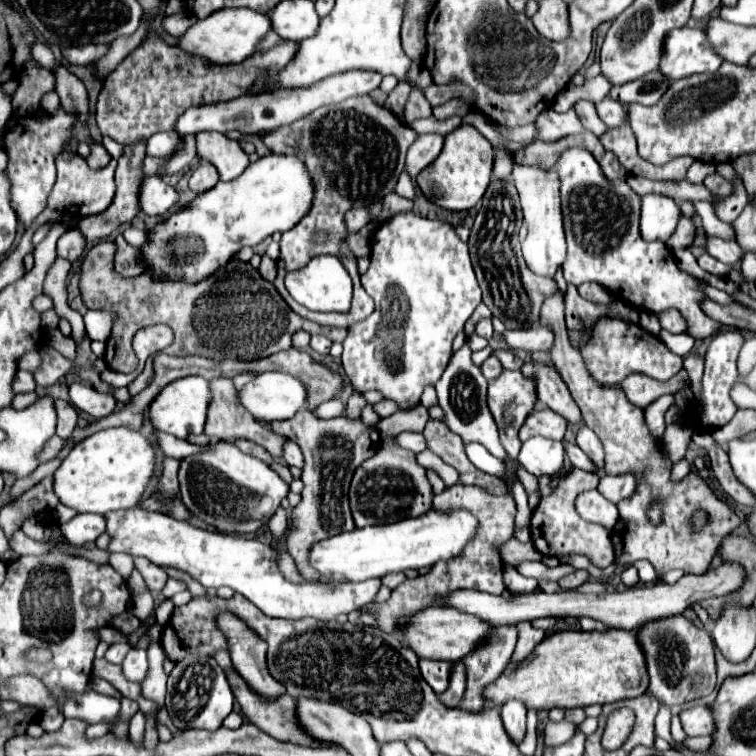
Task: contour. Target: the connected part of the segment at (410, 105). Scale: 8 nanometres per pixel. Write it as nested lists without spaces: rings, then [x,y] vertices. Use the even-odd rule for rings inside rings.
[[[413,90],[409,96],[409,102],[405,104],[405,120],[417,120],[417,118],[429,118],[431,116],[431,104],[427,98],[419,92]]]

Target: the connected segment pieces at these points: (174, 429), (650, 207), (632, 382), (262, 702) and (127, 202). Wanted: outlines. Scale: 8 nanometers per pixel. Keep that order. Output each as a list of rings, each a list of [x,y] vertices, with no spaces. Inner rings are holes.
[[[187,376],[187,378],[175,380],[173,384],[167,384],[167,388],[163,388],[163,392],[159,392],[159,396],[155,396],[155,400],[149,406],[149,416],[157,430],[173,434],[177,438],[187,438],[191,432],[193,434],[203,432],[209,402],[211,402],[209,380],[205,380],[201,376]]]
[[[649,194],[641,198],[641,236],[645,240],[667,242],[673,234],[681,210],[677,202],[665,194]]]
[[[681,370],[675,378],[671,378],[667,382],[659,382],[655,378],[647,378],[641,374],[631,374],[619,386],[633,404],[637,404],[639,408],[645,408],[659,396],[677,394],[681,388],[689,386],[689,378],[687,378],[685,370]]]
[[[233,666],[227,668],[225,674],[227,674],[227,680],[229,680],[229,684],[231,684],[231,690],[233,690],[237,702],[241,704],[243,714],[245,714],[253,724],[257,724],[263,732],[267,732],[269,736],[273,736],[273,738],[277,738],[277,740],[283,740],[283,742],[319,746],[319,744],[317,744],[311,736],[307,736],[307,734],[299,728],[299,724],[295,722],[297,718],[295,718],[295,698],[293,698],[293,696],[283,694],[283,696],[277,696],[275,700],[267,700],[267,698],[255,694],[255,690],[251,690],[251,686],[239,676],[239,672],[237,672]]]
[[[139,142],[139,144],[135,144],[135,146],[125,146],[125,154],[119,158],[119,166],[117,166],[117,170],[115,170],[117,192],[115,192],[115,198],[113,198],[111,206],[109,206],[105,212],[101,212],[101,214],[87,216],[87,218],[83,218],[83,220],[77,222],[77,228],[81,230],[81,234],[83,234],[83,238],[85,238],[87,242],[97,242],[97,240],[101,240],[101,238],[111,236],[121,224],[131,222],[131,220],[141,212],[141,208],[139,208],[139,188],[141,188],[143,176],[145,176],[143,170],[141,170],[143,158],[145,158],[145,142]]]

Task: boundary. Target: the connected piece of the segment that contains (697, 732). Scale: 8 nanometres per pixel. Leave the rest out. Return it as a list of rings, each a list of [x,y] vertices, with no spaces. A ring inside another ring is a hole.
[[[693,706],[681,712],[681,724],[687,736],[711,736],[715,732],[713,712],[707,706]]]

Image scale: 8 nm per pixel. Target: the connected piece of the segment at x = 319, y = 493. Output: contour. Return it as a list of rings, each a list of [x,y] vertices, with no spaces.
[[[309,410],[297,412],[289,420],[271,422],[271,428],[275,434],[281,434],[293,442],[299,444],[305,466],[303,466],[303,492],[301,502],[291,510],[289,514],[289,530],[285,536],[287,552],[295,560],[295,566],[305,582],[323,582],[323,584],[339,584],[337,580],[331,580],[313,568],[309,568],[307,554],[319,540],[337,536],[341,532],[351,532],[355,528],[351,510],[349,510],[349,482],[353,478],[353,472],[379,450],[381,436],[375,428],[365,426],[361,420],[347,420],[345,416],[337,416],[331,420],[319,420]]]

